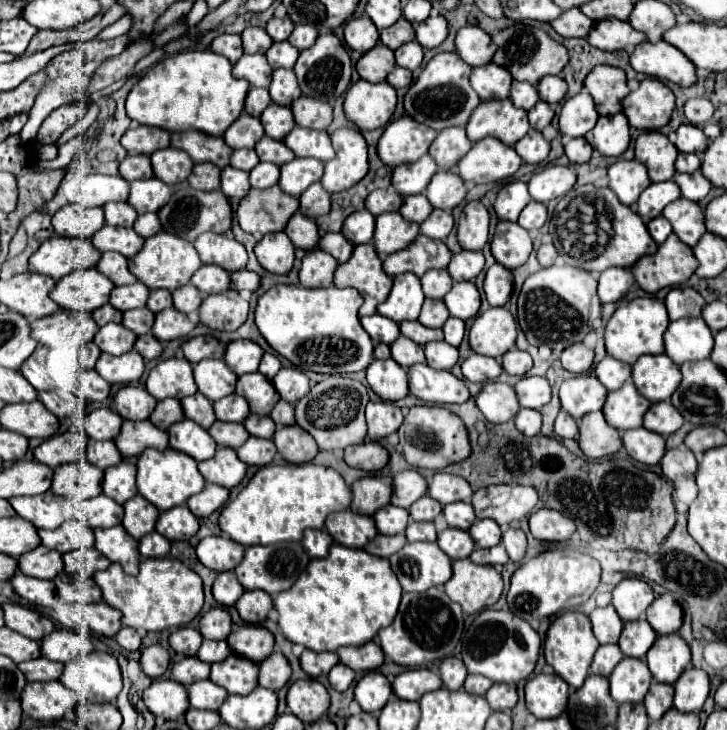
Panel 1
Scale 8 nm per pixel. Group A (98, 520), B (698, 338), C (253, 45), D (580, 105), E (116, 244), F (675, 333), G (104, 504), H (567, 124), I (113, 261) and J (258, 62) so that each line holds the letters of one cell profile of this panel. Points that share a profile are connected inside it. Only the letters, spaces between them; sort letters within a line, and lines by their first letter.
A G
B F
C
D H
E
I
J

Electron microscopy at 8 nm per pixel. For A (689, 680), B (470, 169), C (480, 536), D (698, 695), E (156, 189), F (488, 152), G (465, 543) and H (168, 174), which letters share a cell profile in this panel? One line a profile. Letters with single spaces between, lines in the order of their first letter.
A D
B F
C
E
G
H

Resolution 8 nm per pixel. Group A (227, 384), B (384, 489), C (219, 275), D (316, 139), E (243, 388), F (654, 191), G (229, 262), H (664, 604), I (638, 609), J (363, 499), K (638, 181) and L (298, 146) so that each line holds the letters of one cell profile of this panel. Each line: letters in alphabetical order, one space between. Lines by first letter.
A
B J
C
D L
E
F
G
H
I
K

